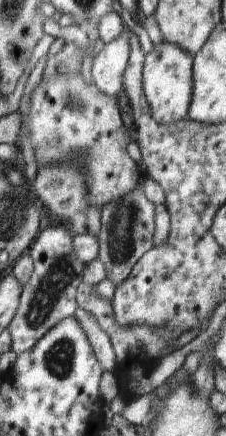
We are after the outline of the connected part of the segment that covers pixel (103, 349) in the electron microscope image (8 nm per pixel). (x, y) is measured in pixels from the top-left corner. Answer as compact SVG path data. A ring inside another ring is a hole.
M77 308L73 317L81 324L83 331L87 334L93 353L103 371L115 371L118 359L115 357L114 347L110 337L104 329L96 322L96 319L84 309Z

